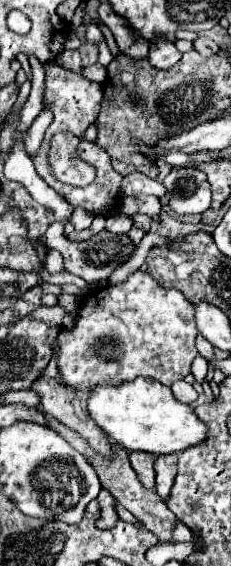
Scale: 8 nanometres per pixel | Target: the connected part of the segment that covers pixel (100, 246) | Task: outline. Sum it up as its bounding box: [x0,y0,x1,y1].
[44,211,136,283]

